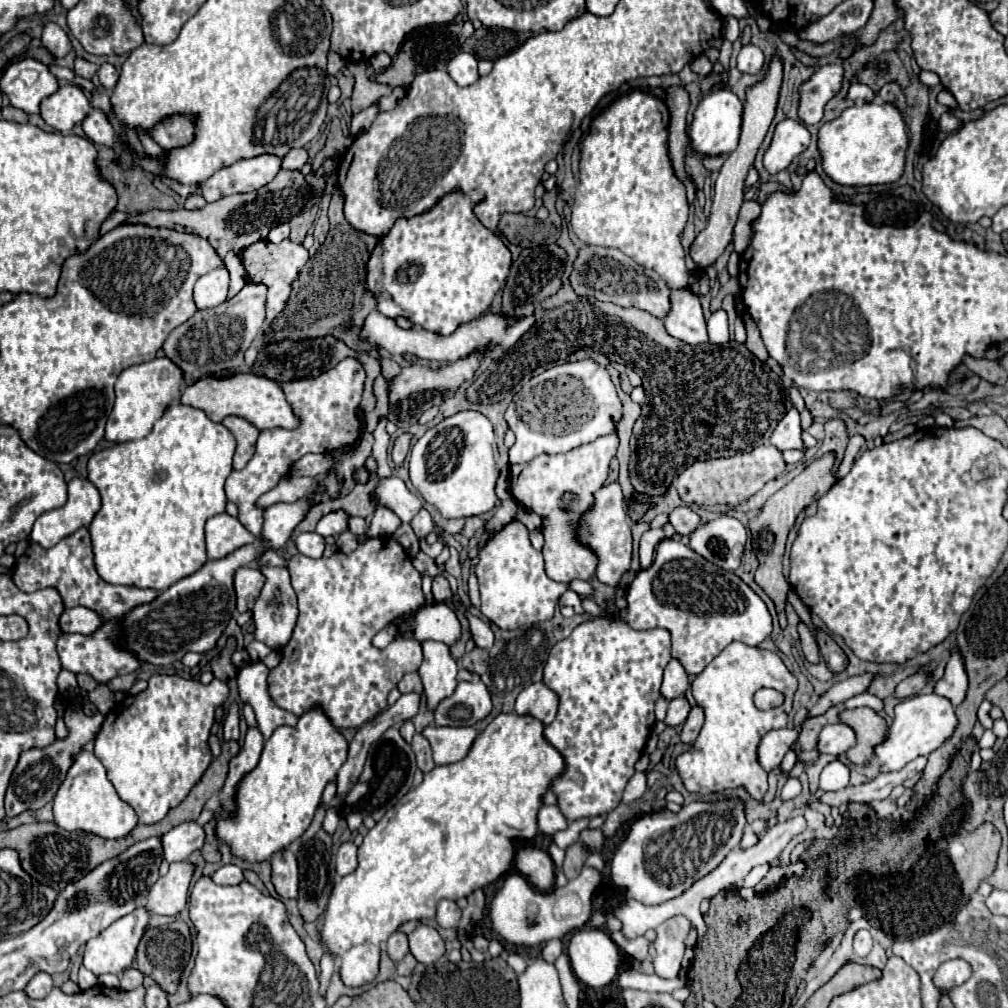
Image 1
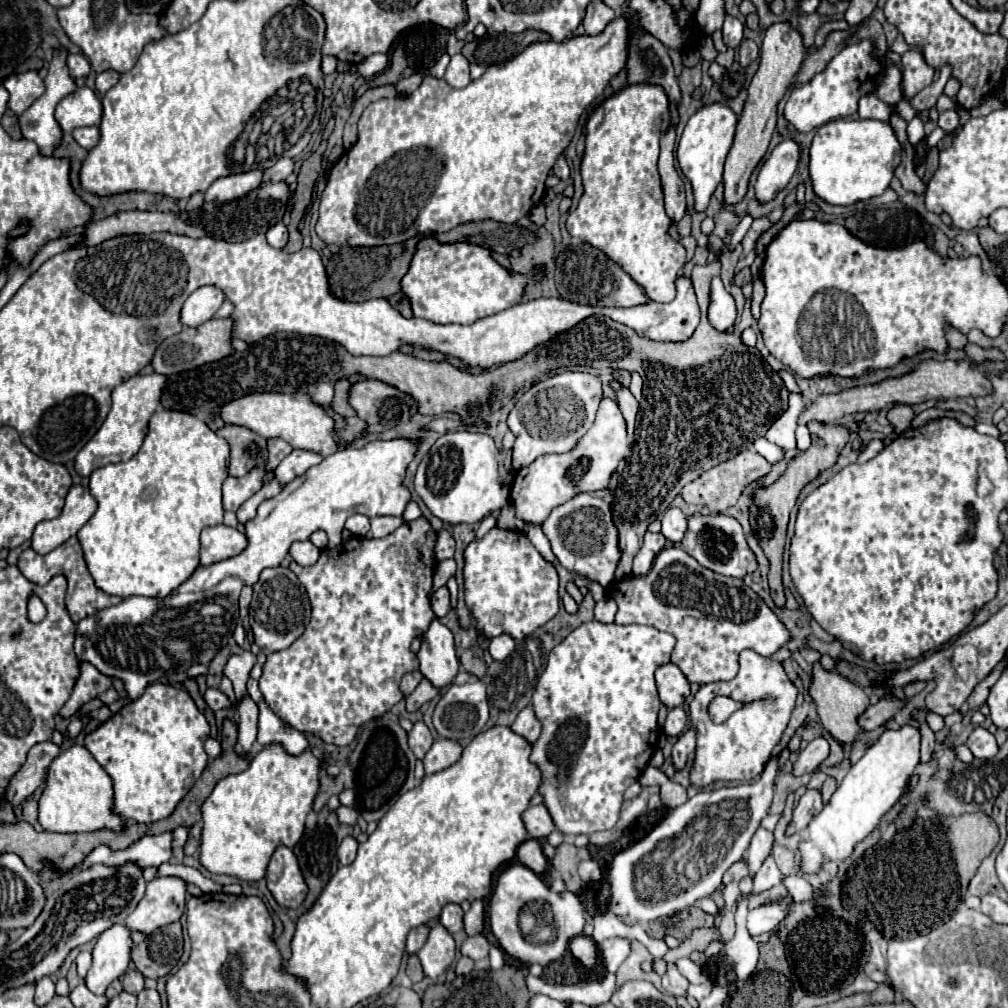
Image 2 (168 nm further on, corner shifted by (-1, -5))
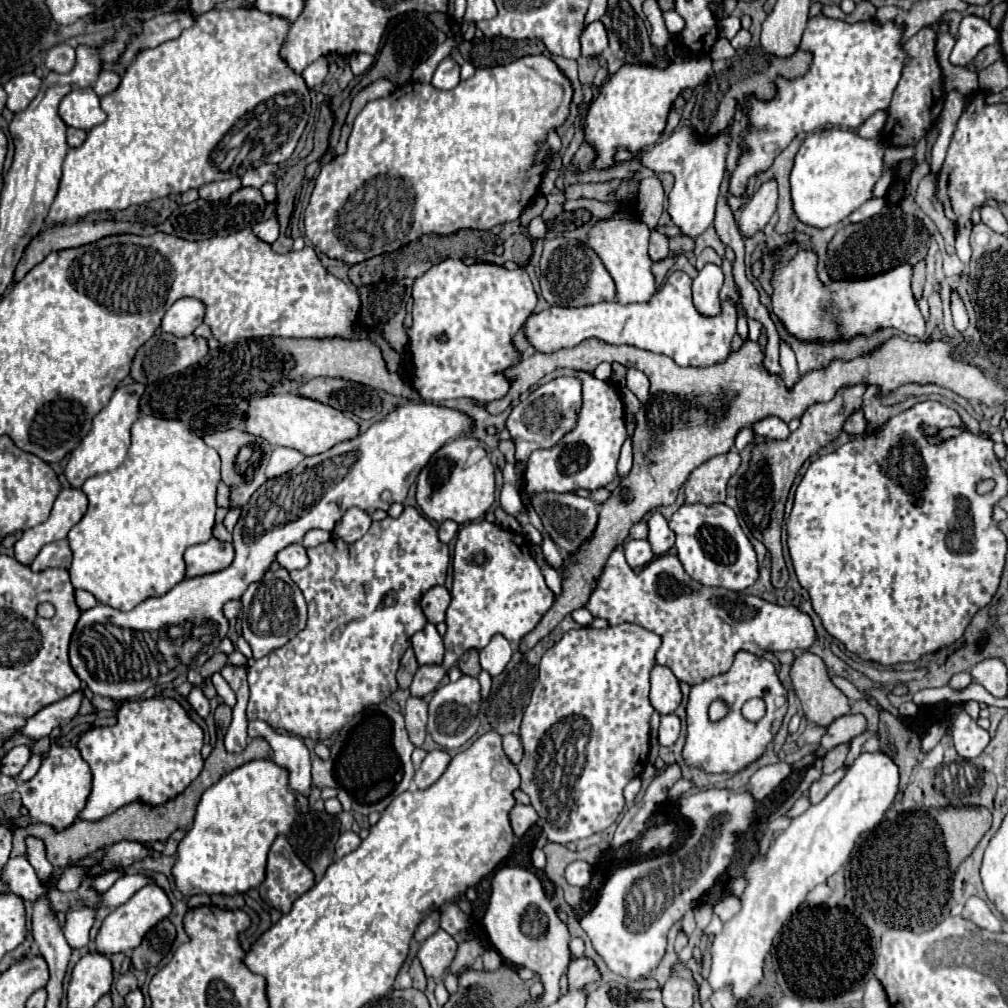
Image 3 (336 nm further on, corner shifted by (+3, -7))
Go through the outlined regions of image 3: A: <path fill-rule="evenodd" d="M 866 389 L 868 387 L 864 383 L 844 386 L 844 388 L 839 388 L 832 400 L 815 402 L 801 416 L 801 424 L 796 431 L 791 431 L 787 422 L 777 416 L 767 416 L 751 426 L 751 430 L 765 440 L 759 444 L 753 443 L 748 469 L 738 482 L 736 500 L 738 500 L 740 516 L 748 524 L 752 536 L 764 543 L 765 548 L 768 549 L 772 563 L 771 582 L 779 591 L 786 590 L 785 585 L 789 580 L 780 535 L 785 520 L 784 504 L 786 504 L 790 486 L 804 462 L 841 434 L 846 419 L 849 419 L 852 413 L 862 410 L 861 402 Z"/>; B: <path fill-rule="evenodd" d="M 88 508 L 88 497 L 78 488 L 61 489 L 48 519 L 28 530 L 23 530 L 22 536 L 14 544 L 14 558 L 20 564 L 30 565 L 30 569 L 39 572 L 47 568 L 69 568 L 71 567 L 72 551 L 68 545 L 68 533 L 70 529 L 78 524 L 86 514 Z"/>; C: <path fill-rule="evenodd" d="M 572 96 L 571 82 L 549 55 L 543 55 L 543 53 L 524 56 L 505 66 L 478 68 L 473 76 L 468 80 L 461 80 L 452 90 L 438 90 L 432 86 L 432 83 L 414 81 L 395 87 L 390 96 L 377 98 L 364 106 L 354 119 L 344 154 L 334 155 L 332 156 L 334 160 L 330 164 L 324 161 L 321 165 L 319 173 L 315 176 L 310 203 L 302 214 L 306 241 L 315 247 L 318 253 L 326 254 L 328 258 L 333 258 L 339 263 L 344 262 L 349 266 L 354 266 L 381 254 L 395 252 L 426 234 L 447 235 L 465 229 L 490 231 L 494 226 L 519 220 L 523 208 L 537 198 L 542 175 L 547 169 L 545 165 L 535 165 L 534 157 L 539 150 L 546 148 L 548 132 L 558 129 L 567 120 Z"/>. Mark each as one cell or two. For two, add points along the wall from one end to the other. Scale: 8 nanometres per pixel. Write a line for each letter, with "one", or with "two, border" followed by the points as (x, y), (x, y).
A: two, border (791, 431), (781, 440), (765, 439)
B: two, border (66, 539), (50, 541), (28, 564)
C: one

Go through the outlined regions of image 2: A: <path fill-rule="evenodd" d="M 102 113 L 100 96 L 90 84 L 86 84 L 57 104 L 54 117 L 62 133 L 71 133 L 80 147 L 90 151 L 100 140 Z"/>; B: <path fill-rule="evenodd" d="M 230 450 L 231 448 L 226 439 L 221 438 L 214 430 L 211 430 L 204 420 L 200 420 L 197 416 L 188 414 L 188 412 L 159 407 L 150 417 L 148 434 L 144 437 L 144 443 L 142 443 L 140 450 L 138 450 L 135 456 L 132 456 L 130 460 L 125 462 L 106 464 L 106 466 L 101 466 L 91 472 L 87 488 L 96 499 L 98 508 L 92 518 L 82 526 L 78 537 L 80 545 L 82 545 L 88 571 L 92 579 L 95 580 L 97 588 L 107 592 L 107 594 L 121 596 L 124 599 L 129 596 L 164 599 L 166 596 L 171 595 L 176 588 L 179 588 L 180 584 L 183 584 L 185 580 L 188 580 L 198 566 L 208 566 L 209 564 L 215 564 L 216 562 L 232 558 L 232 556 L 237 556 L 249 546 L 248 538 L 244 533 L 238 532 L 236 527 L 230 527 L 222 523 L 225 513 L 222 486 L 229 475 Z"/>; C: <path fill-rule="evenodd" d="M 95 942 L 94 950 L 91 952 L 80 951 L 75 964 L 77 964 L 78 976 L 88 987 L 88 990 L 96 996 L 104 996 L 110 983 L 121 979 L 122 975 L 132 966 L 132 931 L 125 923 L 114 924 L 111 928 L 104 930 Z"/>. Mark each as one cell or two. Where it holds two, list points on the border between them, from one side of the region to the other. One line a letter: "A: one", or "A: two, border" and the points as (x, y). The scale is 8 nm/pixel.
A: two, border (98, 126), (78, 126), (71, 133)
B: two, border (221, 523), (207, 525), (201, 530), (199, 535), (199, 562), (201, 564)
C: two, border (91, 952), (92, 961), (84, 976), (84, 981)

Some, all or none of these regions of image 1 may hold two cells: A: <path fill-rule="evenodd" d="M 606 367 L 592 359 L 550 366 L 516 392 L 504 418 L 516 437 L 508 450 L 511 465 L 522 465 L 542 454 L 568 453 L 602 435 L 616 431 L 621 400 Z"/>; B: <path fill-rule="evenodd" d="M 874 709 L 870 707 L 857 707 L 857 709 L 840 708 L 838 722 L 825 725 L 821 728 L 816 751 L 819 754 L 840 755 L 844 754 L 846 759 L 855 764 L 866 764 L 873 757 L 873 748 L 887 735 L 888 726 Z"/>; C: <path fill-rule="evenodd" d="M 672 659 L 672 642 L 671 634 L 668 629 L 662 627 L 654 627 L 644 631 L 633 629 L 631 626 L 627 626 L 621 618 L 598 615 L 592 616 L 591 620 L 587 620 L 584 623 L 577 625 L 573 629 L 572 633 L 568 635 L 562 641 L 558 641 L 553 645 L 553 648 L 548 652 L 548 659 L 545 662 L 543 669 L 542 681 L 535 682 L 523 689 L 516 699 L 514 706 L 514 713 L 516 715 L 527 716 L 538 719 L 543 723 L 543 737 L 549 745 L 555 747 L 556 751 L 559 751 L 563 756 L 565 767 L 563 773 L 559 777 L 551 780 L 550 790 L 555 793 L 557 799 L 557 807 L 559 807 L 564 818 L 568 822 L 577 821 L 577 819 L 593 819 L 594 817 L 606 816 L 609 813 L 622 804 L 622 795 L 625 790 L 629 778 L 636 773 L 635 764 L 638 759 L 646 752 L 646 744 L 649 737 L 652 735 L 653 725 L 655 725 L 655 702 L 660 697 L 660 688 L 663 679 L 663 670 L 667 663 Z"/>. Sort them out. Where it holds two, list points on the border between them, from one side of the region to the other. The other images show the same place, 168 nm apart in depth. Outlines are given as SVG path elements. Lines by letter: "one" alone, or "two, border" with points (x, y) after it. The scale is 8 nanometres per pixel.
A: one
B: two, border (838, 722), (847, 725), (854, 733), (855, 738), (855, 741), (844, 753)
C: two, border (541, 682), (558, 698), (554, 718), (549, 724), (544, 726)

